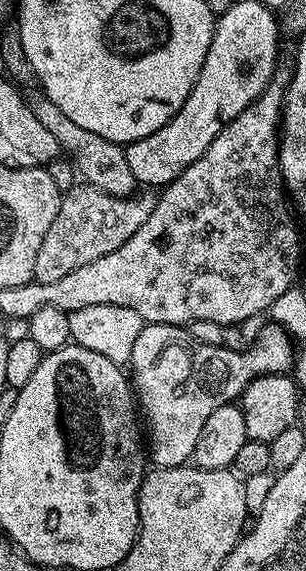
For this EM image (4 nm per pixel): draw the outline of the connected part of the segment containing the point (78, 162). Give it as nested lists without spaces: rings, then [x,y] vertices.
[[[42,93],[36,95],[27,96],[28,107],[34,117],[38,117],[38,122],[53,135],[54,141],[58,141],[61,152],[82,176],[83,182],[89,187],[102,189],[102,193],[129,198],[137,190],[138,184],[134,173],[130,173],[124,147],[114,141],[106,141],[106,137],[98,133],[90,133],[90,129],[82,129],[82,125],[74,125],[74,121],[70,121],[70,117],[66,117],[66,113],[62,113],[62,109],[54,105],[54,101],[50,101]]]

